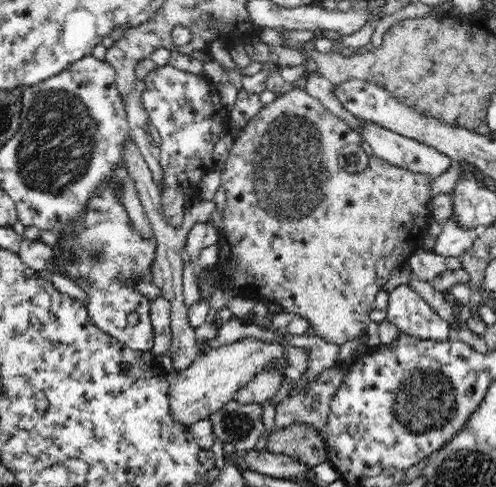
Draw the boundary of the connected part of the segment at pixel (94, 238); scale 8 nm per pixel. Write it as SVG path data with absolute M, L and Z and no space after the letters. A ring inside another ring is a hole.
M102 188L98 198L87 198L85 203L84 224L74 226L74 242L62 247L70 248L78 254L78 264L68 264L64 268L54 268L52 260L58 257L41 239L30 242L21 238L15 245L15 251L28 268L36 272L62 272L71 280L78 280L80 289L86 293L87 316L92 325L98 326L102 333L122 342L127 348L150 351L154 347L154 329L150 320L150 300L139 290L138 285L150 281L153 277L156 242L142 238L128 220L126 210L118 202L116 194L110 188ZM138 314L138 324L130 326L126 318Z

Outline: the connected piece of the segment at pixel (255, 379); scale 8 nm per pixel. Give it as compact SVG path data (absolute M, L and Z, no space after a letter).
M262 367L252 378L251 381L242 386L235 394L235 400L242 405L258 403L263 404L269 402L272 396L276 395L280 384L284 382L284 374L280 374L278 370L274 372L266 372Z

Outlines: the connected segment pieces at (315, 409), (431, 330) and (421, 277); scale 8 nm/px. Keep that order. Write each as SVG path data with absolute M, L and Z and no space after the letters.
M353 360L340 367L336 364L323 370L318 376L307 382L292 398L286 397L276 406L275 426L278 429L292 426L292 424L304 424L311 426L318 433L322 433L327 424L328 415L330 415L331 400L334 399L335 391L338 390L339 383L342 382L343 375L348 370Z
M402 284L397 286L389 294L388 308L385 311L386 318L398 327L399 332L407 332L418 336L418 339L430 339L432 341L447 342L450 336L450 324L436 313L420 295L416 294L410 286Z
M427 246L416 250L409 258L409 264L412 268L412 274L414 274L413 279L428 283L443 272L464 268L460 256L438 255Z

